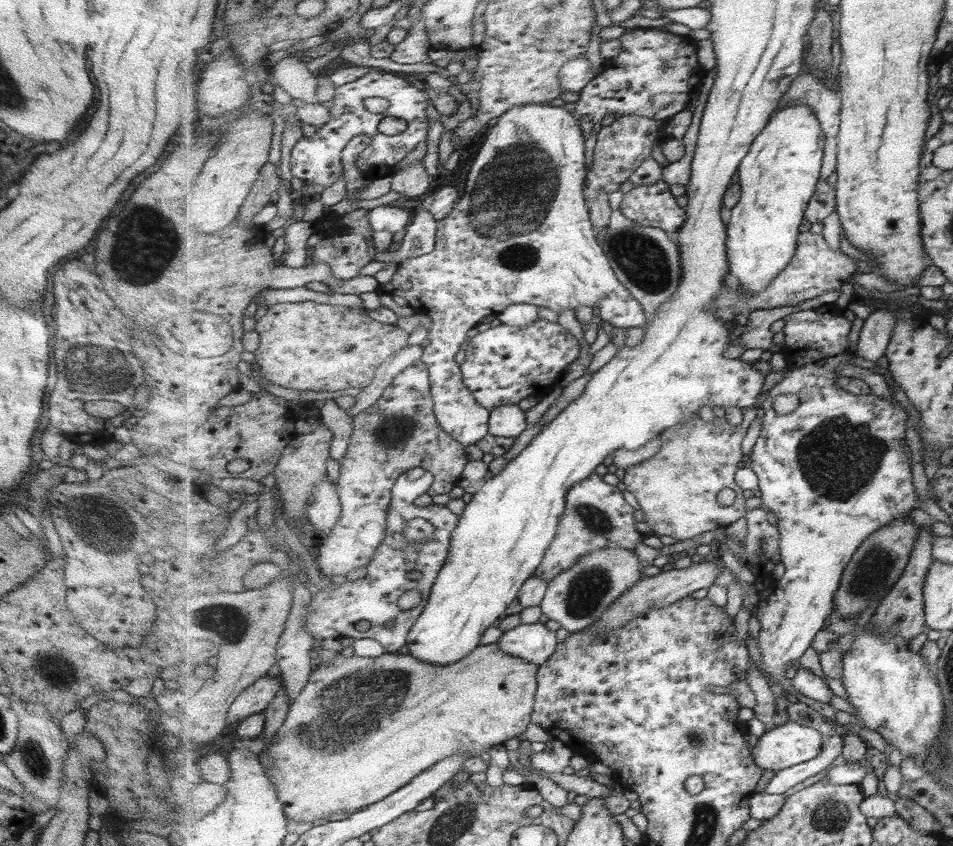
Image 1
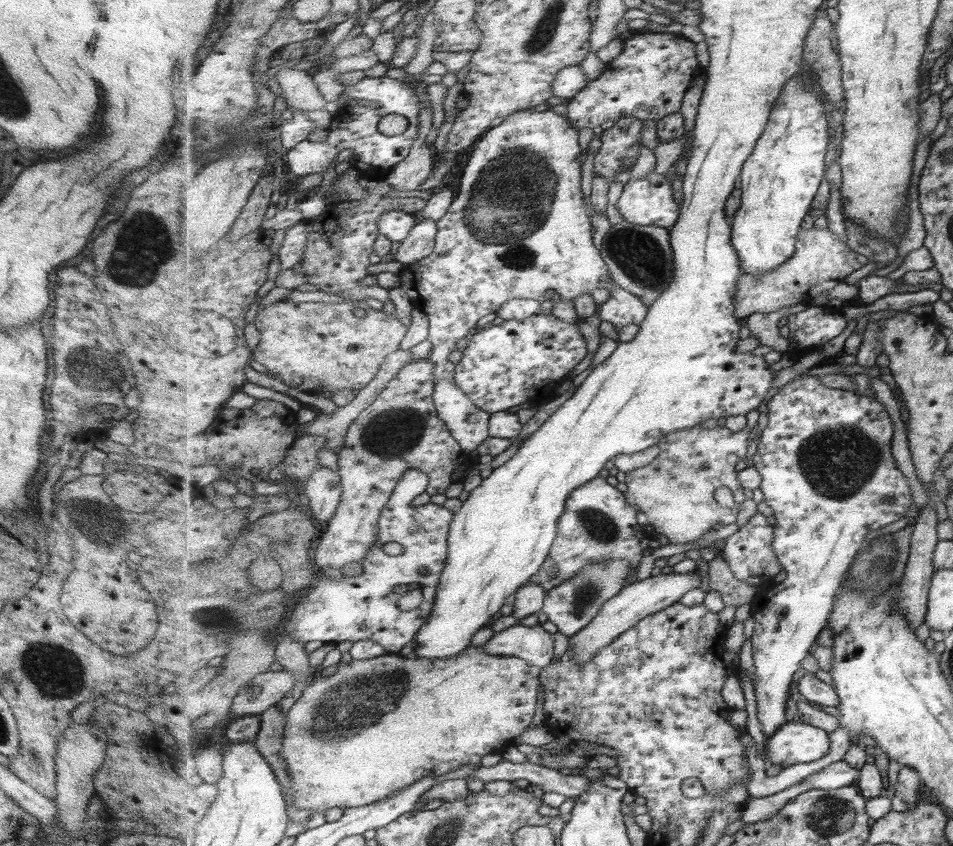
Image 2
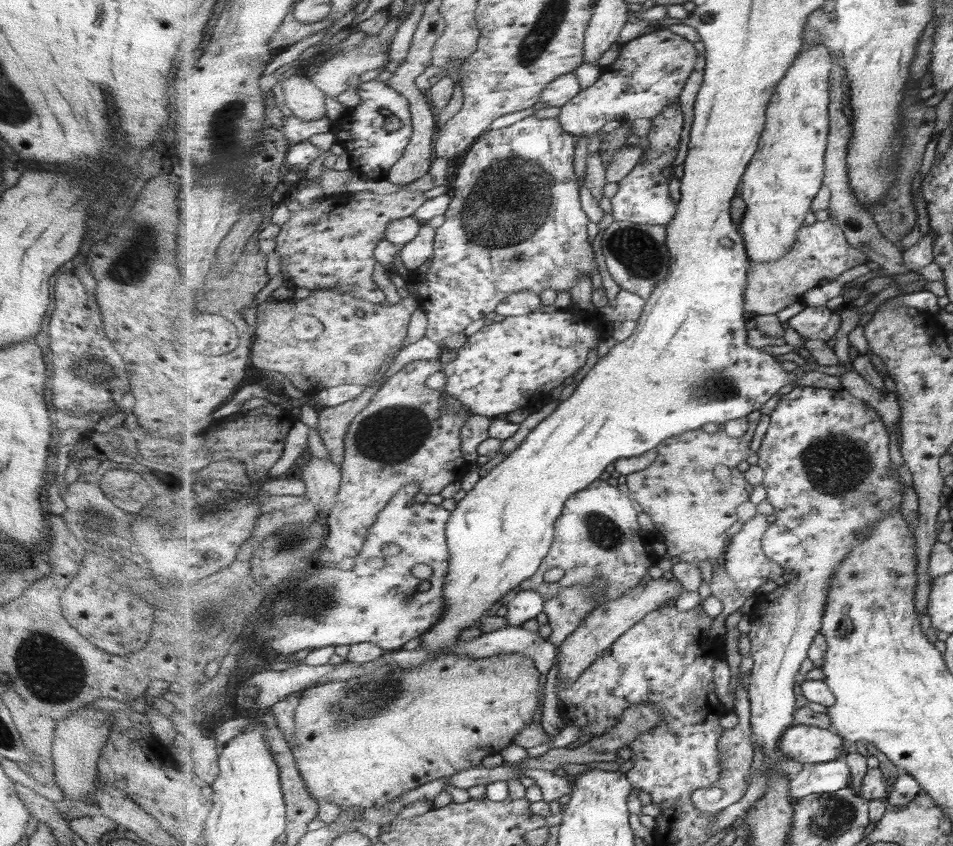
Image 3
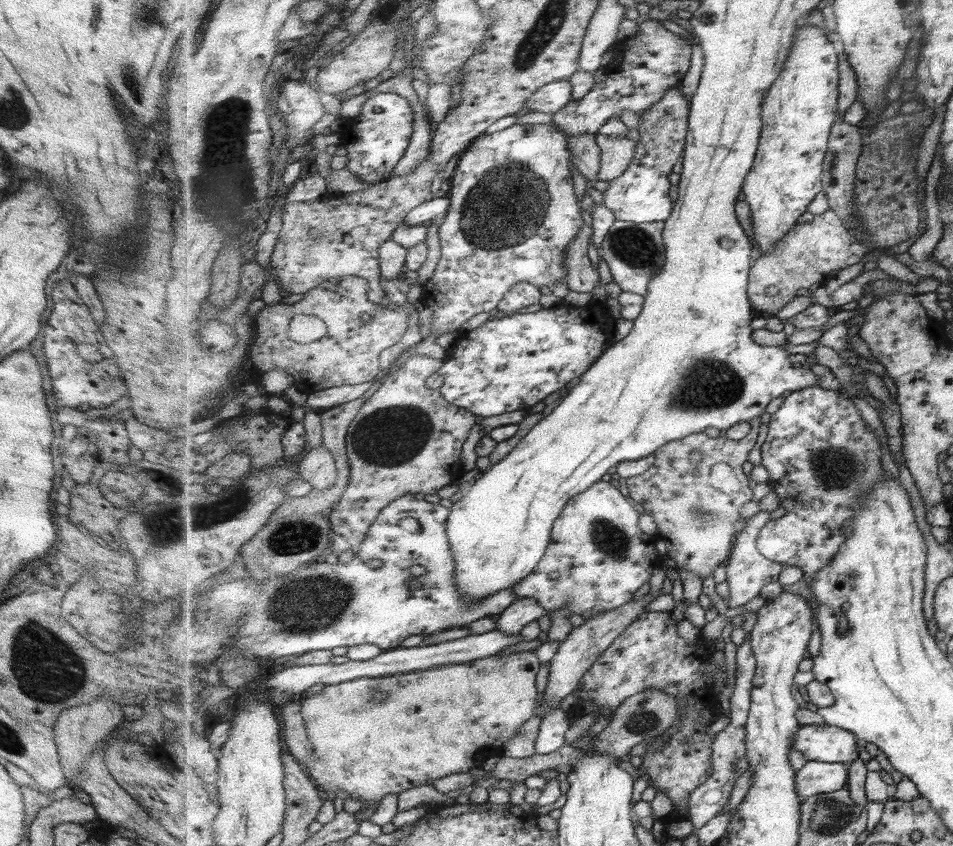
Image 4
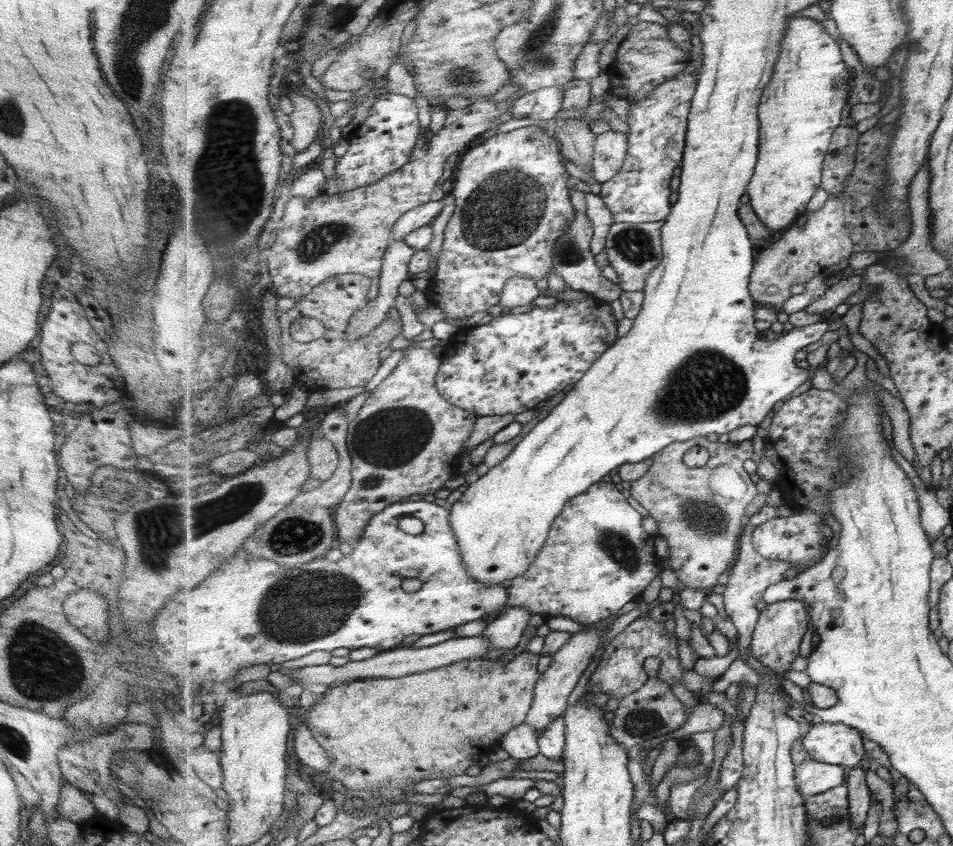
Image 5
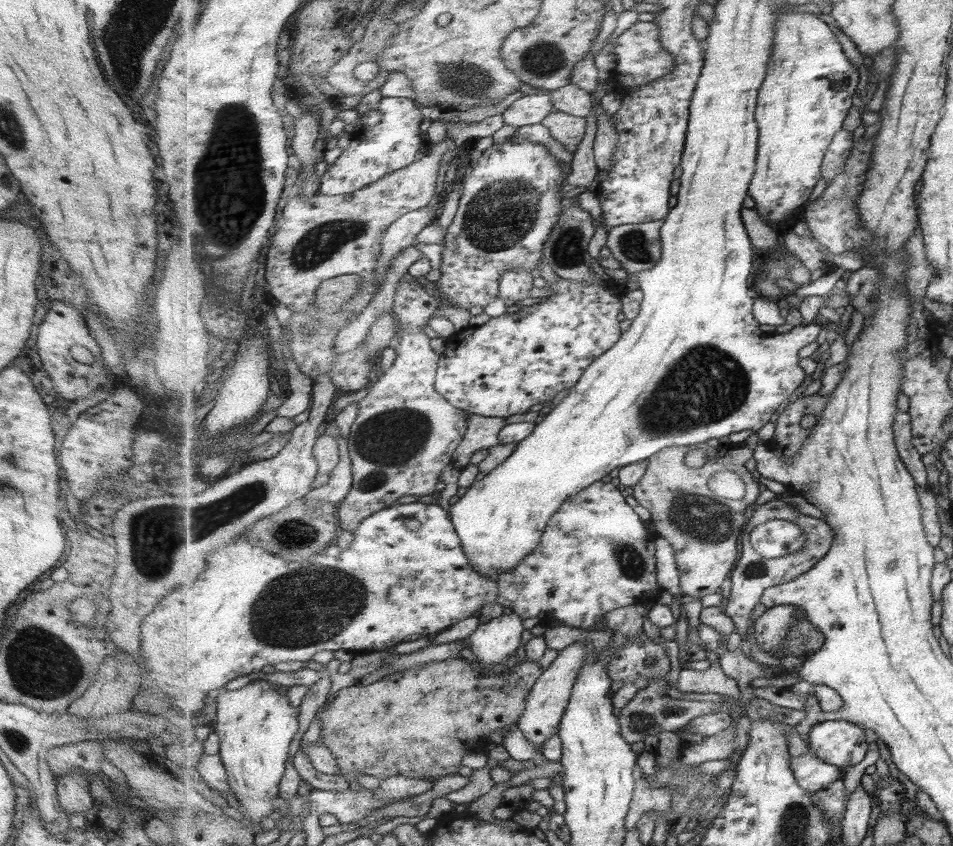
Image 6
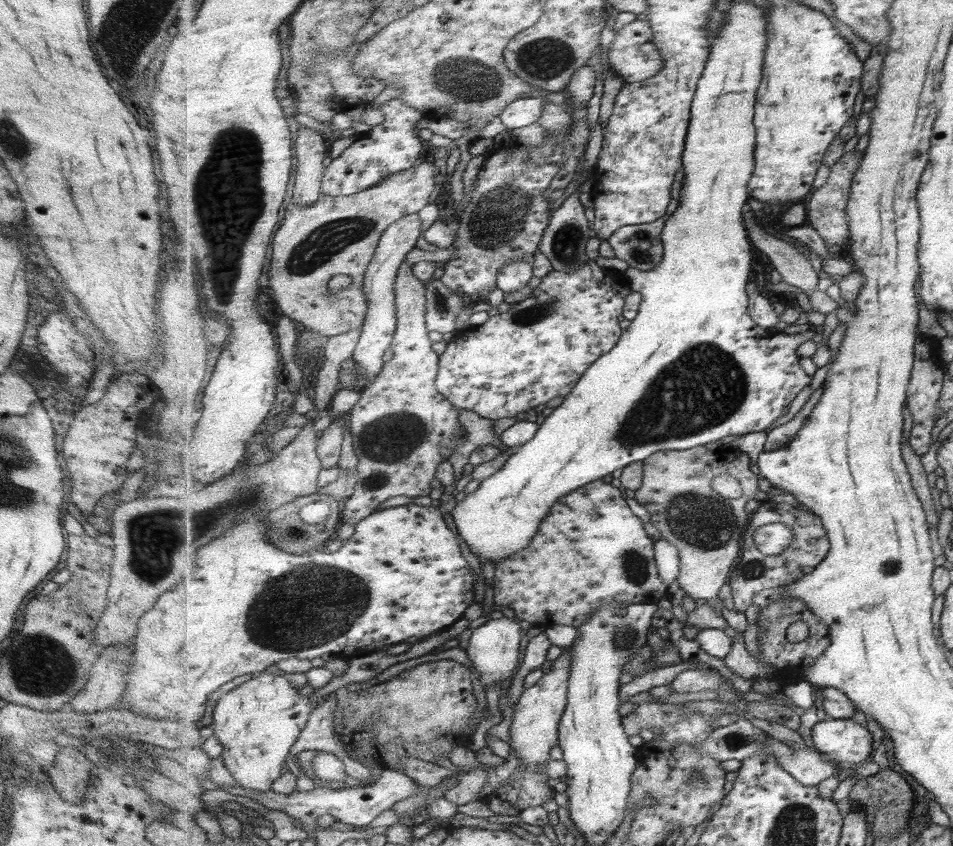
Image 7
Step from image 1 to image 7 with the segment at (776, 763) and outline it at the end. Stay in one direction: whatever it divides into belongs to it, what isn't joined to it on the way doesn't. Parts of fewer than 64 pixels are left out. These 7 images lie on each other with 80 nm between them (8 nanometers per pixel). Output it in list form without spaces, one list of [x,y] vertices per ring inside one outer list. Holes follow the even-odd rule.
[[[861,717],[823,720],[812,730],[814,748],[823,752],[828,760],[838,764],[839,767],[851,768],[853,764],[864,762],[873,752],[873,734],[867,730],[865,725]]]

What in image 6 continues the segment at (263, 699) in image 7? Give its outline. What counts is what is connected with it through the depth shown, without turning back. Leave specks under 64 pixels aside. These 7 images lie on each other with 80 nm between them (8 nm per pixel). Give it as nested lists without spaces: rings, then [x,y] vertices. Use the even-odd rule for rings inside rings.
[[[259,680],[234,691],[221,692],[216,722],[209,729],[217,731],[220,736],[218,755],[226,766],[230,790],[242,806],[242,814],[259,824],[278,810],[276,798],[292,755],[292,742],[300,729],[301,709],[291,707],[285,687],[269,681]]]

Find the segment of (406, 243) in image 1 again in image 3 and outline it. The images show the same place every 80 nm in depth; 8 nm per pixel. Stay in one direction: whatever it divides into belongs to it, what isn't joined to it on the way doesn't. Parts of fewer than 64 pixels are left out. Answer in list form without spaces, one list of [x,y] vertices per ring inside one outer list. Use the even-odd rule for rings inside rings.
[[[423,223],[419,234],[402,246],[400,250],[401,262],[411,272],[423,266],[431,256],[434,256],[434,242],[436,237],[436,228]]]

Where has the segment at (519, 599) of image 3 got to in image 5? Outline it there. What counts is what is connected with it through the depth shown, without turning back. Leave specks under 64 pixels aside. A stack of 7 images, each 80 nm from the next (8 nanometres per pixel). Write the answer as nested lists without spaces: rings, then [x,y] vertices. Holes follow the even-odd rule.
[[[508,607],[505,611],[495,616],[488,624],[482,637],[487,637],[492,642],[492,649],[509,650],[521,642],[533,612],[524,607]]]

